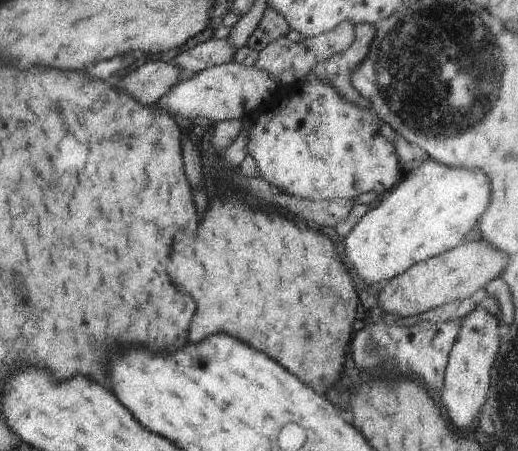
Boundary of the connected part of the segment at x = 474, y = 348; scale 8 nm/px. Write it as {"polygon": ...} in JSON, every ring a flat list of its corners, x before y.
{"polygon":[[479,303,460,320,460,332,456,335,449,354,450,361,448,361,448,369,446,369,446,377,444,377,442,395,440,395,442,405,446,407,452,425,458,427,460,431,466,431,472,425,474,415,486,403,492,367,501,345,499,333,501,326,499,319]]}

